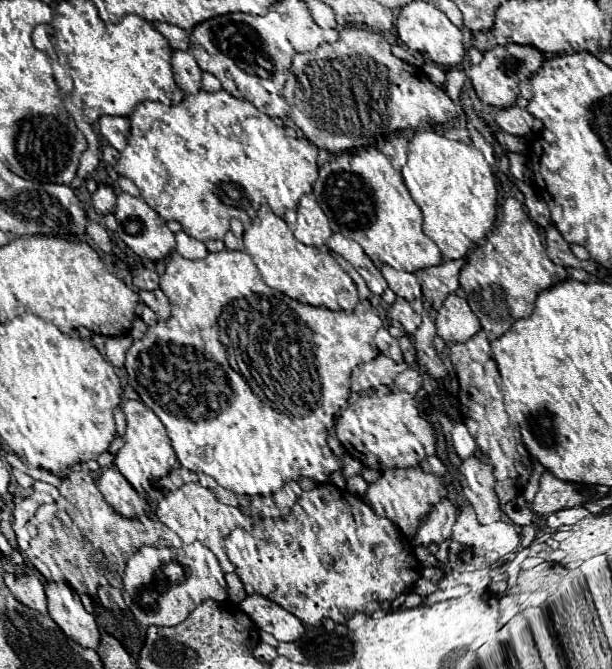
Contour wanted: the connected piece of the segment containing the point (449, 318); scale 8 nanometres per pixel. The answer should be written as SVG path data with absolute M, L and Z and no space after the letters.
M451 293L445 299L443 307L437 311L435 325L437 325L437 335L445 343L465 343L481 329L479 319L471 311L469 303L457 297L455 293Z

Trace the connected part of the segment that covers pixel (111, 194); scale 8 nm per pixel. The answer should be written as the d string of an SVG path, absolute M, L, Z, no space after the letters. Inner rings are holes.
M99 183L97 191L91 195L95 211L101 213L101 215L113 213L113 209L115 209L115 197L117 197L117 193L115 193L115 187L113 187L113 185L109 185L109 183Z

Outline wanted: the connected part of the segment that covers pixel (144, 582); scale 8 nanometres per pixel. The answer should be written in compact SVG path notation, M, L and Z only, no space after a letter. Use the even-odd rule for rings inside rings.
M201 543L183 545L177 549L155 549L155 547L141 547L131 559L127 561L127 569L123 575L123 599L129 605L129 609L135 620L143 626L171 627L179 625L189 617L189 613L199 607L205 599L213 599L219 602L228 598L227 583L223 577L223 571L219 567L217 557L203 547ZM175 561L183 569L183 577L179 581L173 581L163 567Z

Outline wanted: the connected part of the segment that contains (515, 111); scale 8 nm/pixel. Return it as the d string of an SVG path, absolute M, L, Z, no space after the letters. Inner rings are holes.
M513 105L509 109L501 109L495 115L495 121L503 131L507 131L511 135L519 135L519 137L527 135L533 129L533 115L527 109L521 109L517 105Z

